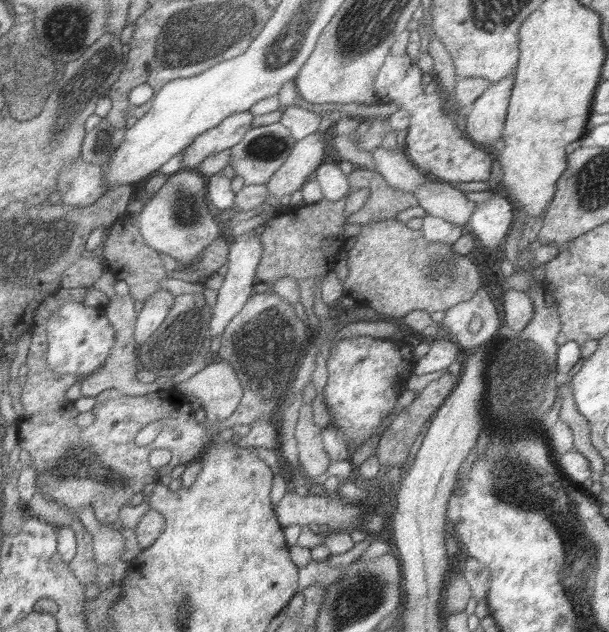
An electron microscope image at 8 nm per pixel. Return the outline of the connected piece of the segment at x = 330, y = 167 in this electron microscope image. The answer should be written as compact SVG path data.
M324 161L324 163L314 171L312 179L318 183L318 187L320 187L320 191L322 191L322 197L324 197L326 201L336 203L336 201L342 199L342 197L348 197L348 189L350 189L348 177L338 169L336 163L326 163L326 161Z

